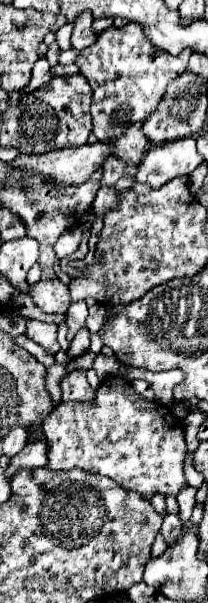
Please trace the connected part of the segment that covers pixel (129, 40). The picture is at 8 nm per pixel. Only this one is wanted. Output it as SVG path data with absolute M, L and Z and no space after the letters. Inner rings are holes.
M128 22L122 28L108 28L98 34L94 46L80 52L76 64L80 66L80 74L86 76L92 86L92 122L94 134L100 142L108 142L110 138L120 136L130 124L142 122L162 100L162 92L166 84L184 72L188 66L192 50L186 50L178 56L162 52L152 46L152 42L144 36L144 30L136 22Z

